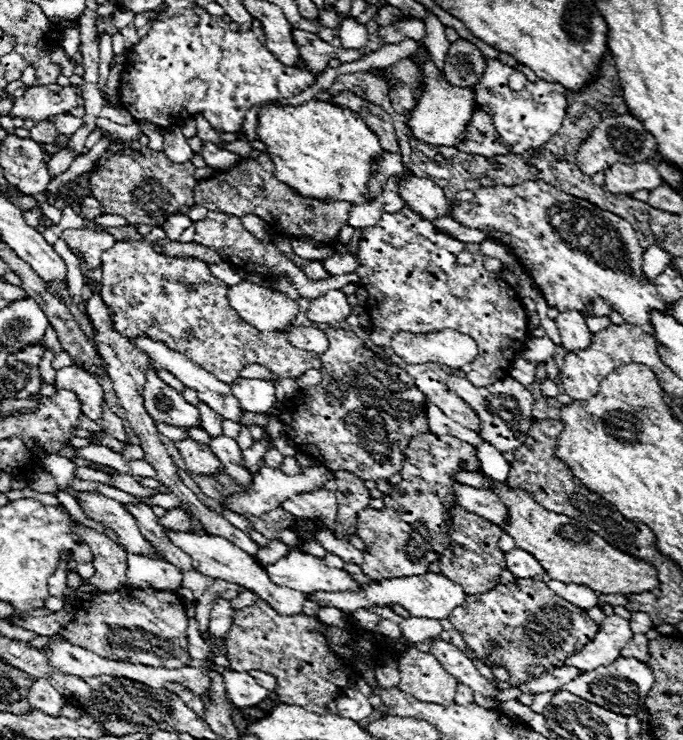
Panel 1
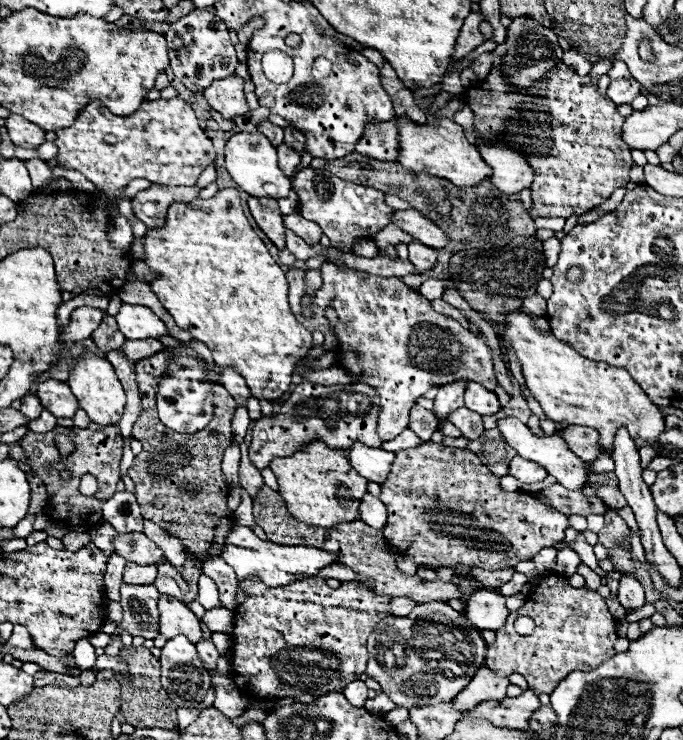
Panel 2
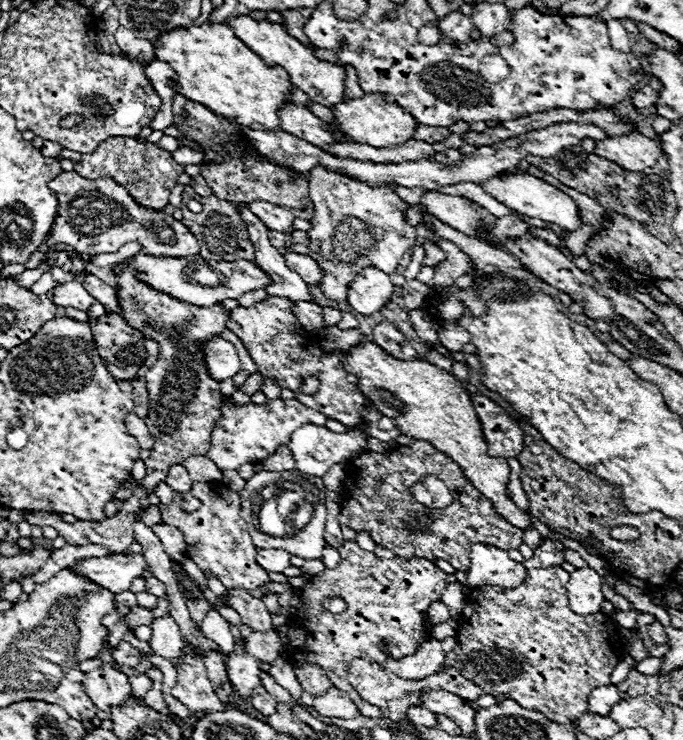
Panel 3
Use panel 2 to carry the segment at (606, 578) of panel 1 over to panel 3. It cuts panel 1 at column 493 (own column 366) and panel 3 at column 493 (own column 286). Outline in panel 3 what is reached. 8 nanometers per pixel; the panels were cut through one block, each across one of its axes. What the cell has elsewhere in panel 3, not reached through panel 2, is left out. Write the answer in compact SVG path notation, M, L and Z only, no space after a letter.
M362 342L346 350L344 368L356 374L360 392L364 392L364 396L378 406L382 416L388 416L402 434L414 440L428 440L462 468L472 486L492 502L504 520L520 530L532 528L532 518L508 496L510 466L506 464L506 458L488 456L488 446L472 400L450 372L436 368L422 358L412 362L396 360L372 342Z

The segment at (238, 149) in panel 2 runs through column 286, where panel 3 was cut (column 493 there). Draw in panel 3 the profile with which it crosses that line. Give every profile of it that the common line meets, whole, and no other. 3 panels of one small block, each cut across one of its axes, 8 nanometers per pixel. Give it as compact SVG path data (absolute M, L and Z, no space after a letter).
M514 170L512 174L506 174L504 178L502 176L494 176L494 178L486 180L486 182L482 182L482 188L486 192L490 192L492 196L496 196L496 200L506 204L508 208L512 208L518 214L524 214L528 218L540 218L544 222L558 224L562 230L568 230L568 232L574 232L574 230L578 230L582 226L578 204L568 194L560 192L558 188L554 188L554 186L546 184L544 180L534 178L534 176L526 174L526 172Z

